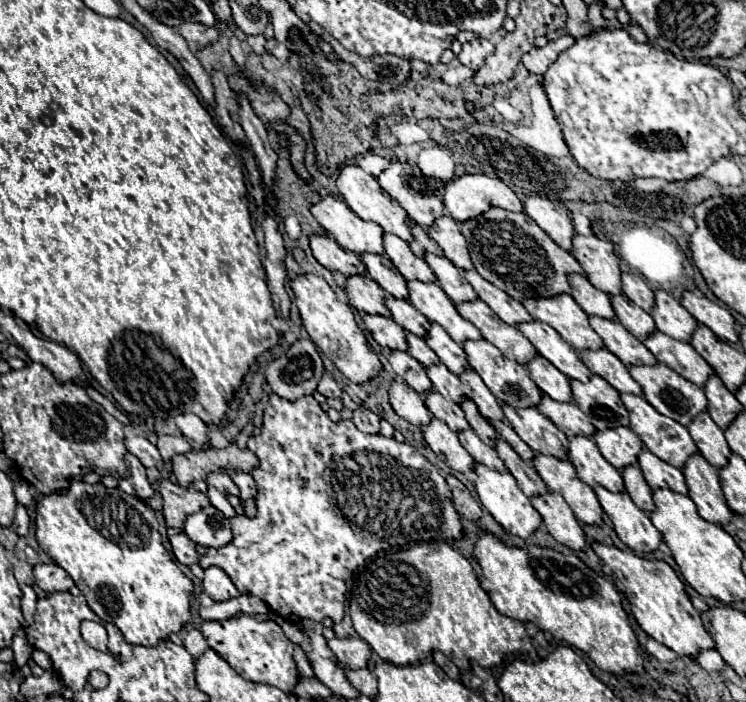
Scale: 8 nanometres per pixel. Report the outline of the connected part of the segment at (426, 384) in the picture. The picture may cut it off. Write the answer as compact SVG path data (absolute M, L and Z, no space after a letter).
M398 350L390 352L388 362L394 368L394 372L402 376L406 384L412 386L418 394L426 394L432 390L432 382L426 374L426 368L416 358L412 358L408 352L398 352Z

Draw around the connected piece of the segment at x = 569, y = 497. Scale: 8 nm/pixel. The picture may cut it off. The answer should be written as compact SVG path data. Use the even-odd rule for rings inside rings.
M538 454L534 458L534 468L552 492L562 494L578 520L590 526L602 524L604 510L594 490L576 476L576 468L570 462Z

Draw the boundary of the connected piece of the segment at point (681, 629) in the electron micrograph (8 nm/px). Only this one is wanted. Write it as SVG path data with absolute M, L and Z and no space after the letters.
M592 544L592 550L602 558L604 564L608 564L614 570L614 576L624 576L624 582L618 580L618 588L630 600L636 622L650 638L668 646L682 658L684 656L696 658L700 650L716 648L712 636L702 626L700 612L692 606L684 590L684 582L666 562L646 560L636 556L634 552L622 552L616 546L606 546L606 544Z

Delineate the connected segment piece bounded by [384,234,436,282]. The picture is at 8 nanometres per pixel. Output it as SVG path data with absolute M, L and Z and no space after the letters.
M384 234L384 248L388 258L392 260L392 264L398 268L398 272L406 278L406 280L420 280L420 282L436 282L434 272L428 268L428 264L414 256L414 252L410 250L408 242L400 240L398 236L392 234Z

